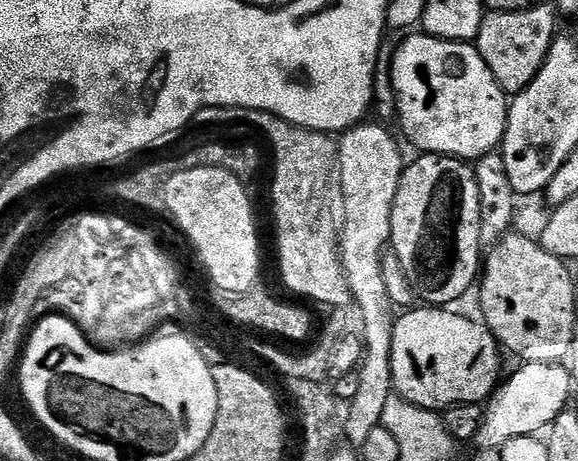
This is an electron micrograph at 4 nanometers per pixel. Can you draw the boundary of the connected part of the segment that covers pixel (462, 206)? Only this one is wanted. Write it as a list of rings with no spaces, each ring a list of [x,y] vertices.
[[[419,153],[417,157],[402,172],[400,188],[392,204],[389,245],[400,260],[415,295],[421,301],[423,298],[427,307],[450,308],[470,289],[473,291],[480,278],[480,263],[484,258],[480,236],[480,188],[469,161],[450,158],[447,154]]]

